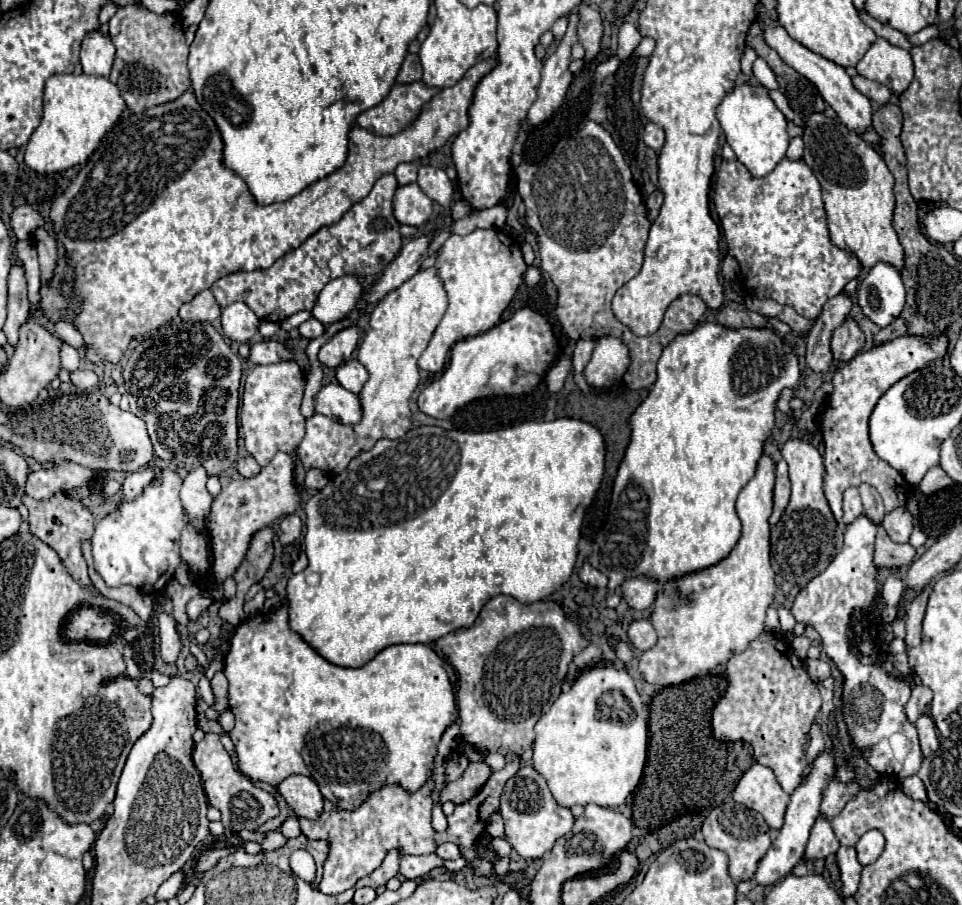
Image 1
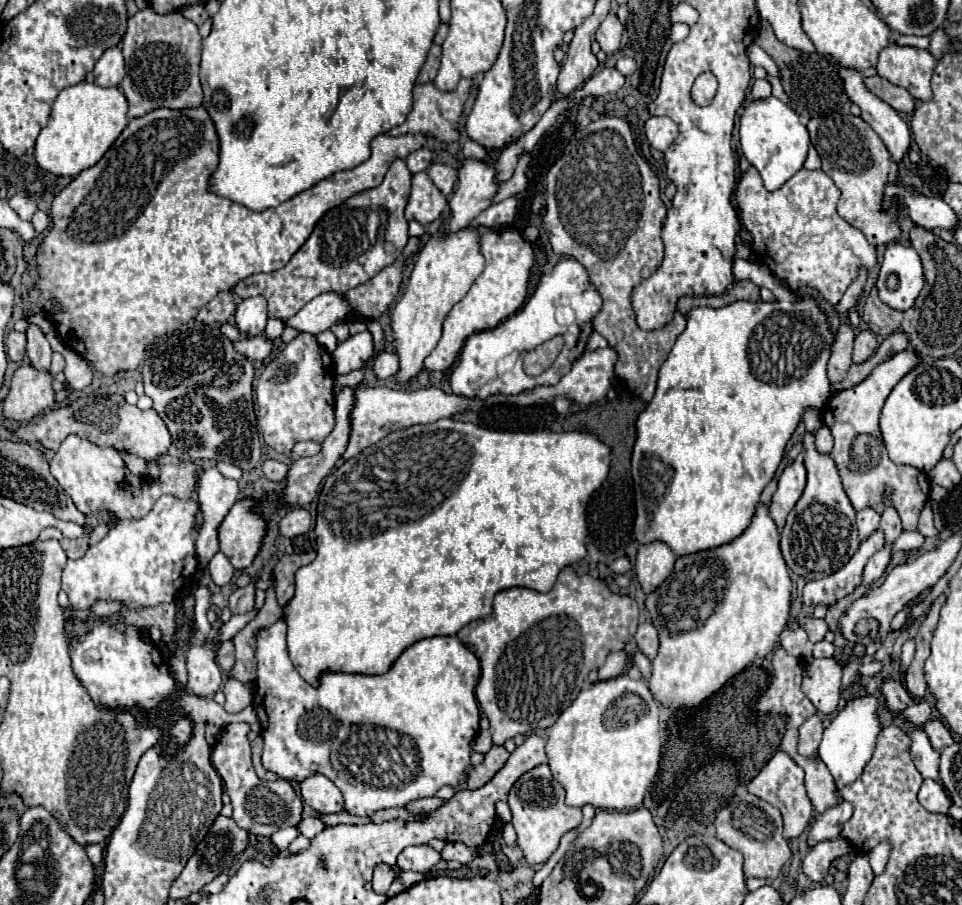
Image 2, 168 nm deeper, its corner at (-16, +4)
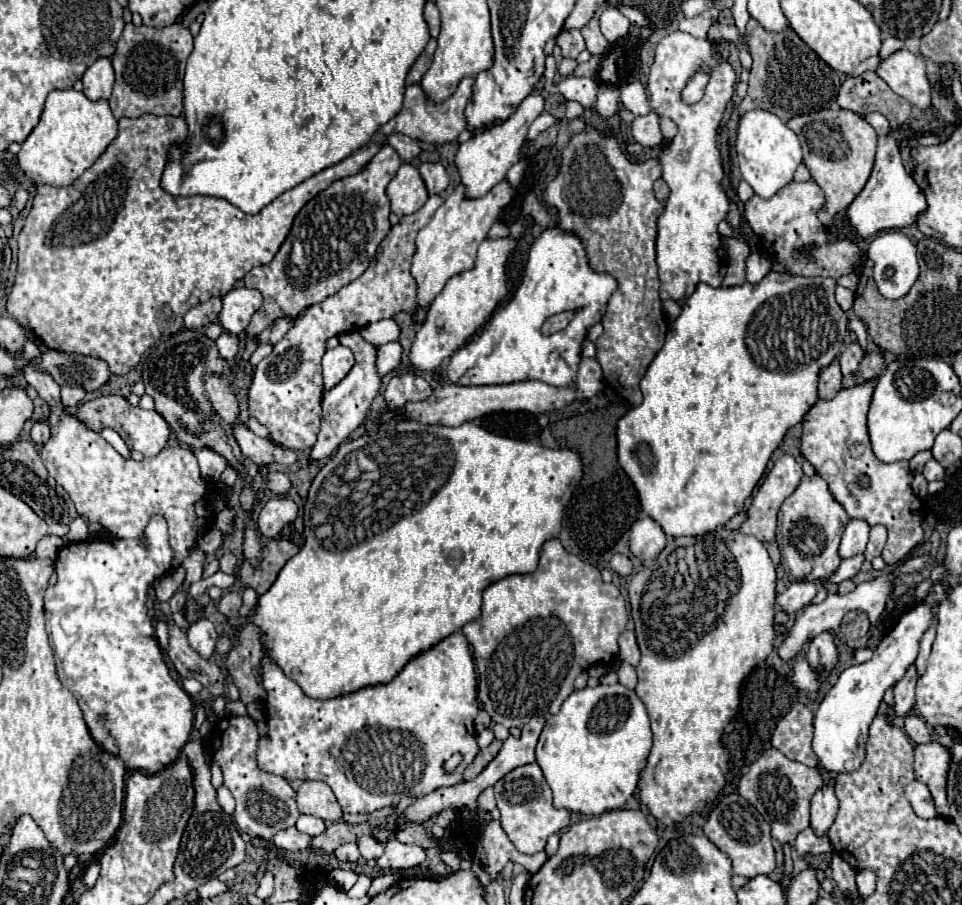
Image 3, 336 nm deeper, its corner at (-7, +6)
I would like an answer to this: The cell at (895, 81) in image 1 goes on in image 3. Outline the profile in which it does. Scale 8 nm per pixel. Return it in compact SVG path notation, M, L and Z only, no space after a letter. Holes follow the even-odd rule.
M897 50L877 68L877 74L889 88L907 102L927 112L931 108L931 86L925 72L925 60L909 50Z

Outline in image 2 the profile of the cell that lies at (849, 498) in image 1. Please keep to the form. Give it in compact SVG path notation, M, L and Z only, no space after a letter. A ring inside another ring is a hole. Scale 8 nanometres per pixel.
M864 508L856 512L856 524L858 524L858 532L860 532L860 540L868 538L874 530L878 530L878 522L880 522L880 514L874 508Z

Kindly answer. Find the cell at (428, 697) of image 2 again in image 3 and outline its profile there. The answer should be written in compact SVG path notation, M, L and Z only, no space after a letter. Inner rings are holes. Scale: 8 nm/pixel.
M463 632L447 636L431 650L413 658L389 684L369 686L333 700L313 700L305 696L303 690L267 656L263 656L263 684L267 690L265 710L269 734L259 740L259 768L287 780L321 780L329 784L343 812L349 814L367 814L385 806L395 808L405 796L423 798L441 786L455 786L463 782L465 768L479 752L473 728L473 720L479 712L477 674ZM419 742L425 750L423 772L419 772ZM455 752L463 754L463 762L453 774L447 774L443 762Z

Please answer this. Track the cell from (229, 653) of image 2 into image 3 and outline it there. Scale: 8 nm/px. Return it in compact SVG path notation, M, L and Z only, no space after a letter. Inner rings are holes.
M245 588L245 590L243 590L243 606L241 606L241 610L239 610L241 618L247 618L247 616L251 614L251 610L253 610L255 604L257 604L257 598L259 598L259 594L257 594L255 590L251 590L251 588Z

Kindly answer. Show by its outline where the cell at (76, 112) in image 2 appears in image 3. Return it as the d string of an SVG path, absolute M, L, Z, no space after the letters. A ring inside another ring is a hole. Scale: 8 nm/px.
M55 90L45 102L39 124L21 144L17 154L19 168L35 184L49 186L71 186L97 158L107 150L107 146L117 136L117 120L111 114L109 102L89 100L77 90Z

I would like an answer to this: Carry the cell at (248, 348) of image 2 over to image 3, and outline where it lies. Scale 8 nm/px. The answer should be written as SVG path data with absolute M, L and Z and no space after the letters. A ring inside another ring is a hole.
M223 332L223 334L215 340L215 344L217 344L217 348L219 348L221 358L225 358L225 360L227 360L227 358L235 358L235 356L237 356L241 340L239 340L239 336L235 336L235 334Z

